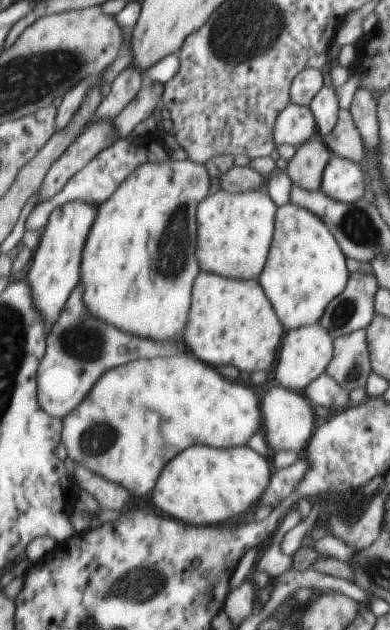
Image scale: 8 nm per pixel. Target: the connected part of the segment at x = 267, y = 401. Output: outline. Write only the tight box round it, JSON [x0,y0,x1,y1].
[262,385,318,455]

